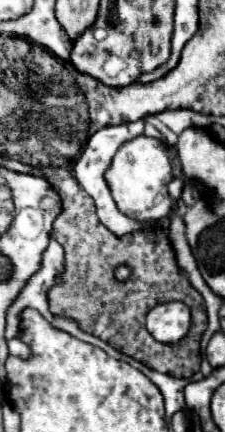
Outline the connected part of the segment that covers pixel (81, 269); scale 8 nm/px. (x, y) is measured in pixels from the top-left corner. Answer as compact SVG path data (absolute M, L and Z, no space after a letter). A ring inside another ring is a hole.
M57 168L51 180L55 192L61 198L61 214L57 216L51 236L65 248L67 268L61 274L57 286L49 290L49 302L53 314L63 314L77 324L105 340L115 350L143 362L145 366L177 376L191 378L199 370L199 336L207 326L207 312L201 294L189 284L187 274L175 266L175 256L171 254L171 246L167 240L155 242L151 232L135 232L125 238L115 238L101 222L95 218L95 204L77 184L71 174L71 168ZM127 264L131 268L131 276L123 282L115 278L115 268ZM181 300L193 310L193 328L191 332L177 342L175 346L161 344L155 338L147 336L145 316L155 304Z

